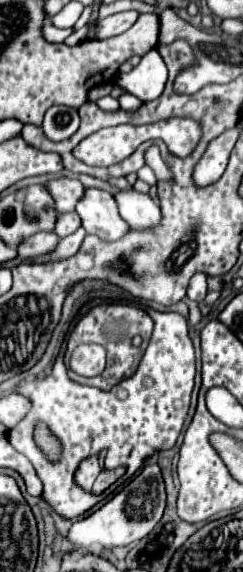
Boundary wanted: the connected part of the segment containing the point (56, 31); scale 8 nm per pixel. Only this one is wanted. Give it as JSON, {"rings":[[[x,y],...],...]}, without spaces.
{"rings":[[[46,20],[44,26],[42,26],[42,36],[44,36],[44,40],[54,42],[54,44],[64,42],[70,34],[72,34],[72,30],[60,30],[60,28],[56,28],[56,26],[50,26],[48,20]]]}

